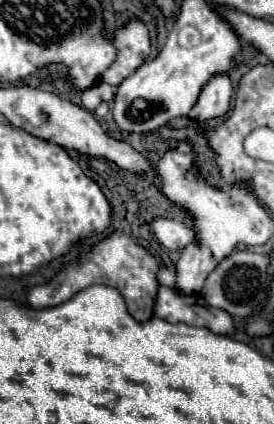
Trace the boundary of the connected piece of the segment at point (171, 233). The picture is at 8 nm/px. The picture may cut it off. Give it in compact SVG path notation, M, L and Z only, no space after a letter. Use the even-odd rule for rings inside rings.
M159 218L153 222L153 232L155 232L159 244L163 244L171 252L183 250L187 244L197 242L195 230L183 222L177 222L177 220Z

